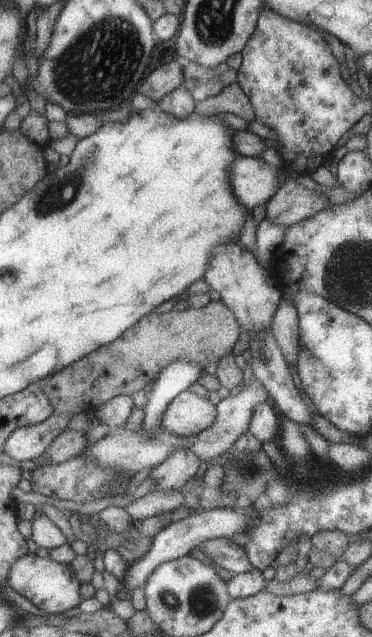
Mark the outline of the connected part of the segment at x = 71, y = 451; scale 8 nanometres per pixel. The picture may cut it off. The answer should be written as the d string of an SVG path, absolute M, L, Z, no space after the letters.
M67 428L62 431L38 458L36 458L36 461L32 460L32 462L36 463L36 467L39 466L50 466L55 464L60 464L61 462L66 462L67 460L70 460L70 458L76 456L76 454L79 454L80 452L83 452L83 450L87 447L86 445L86 433L80 432L80 430L68 430Z

